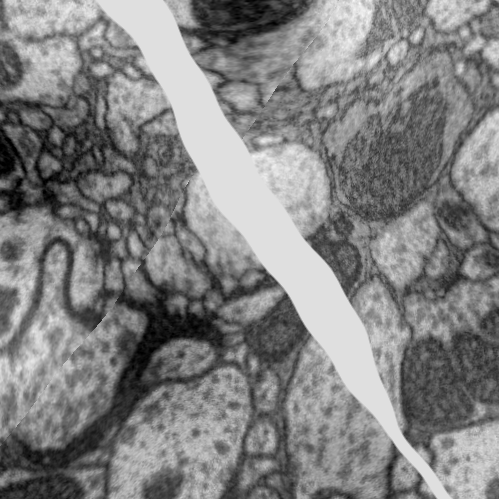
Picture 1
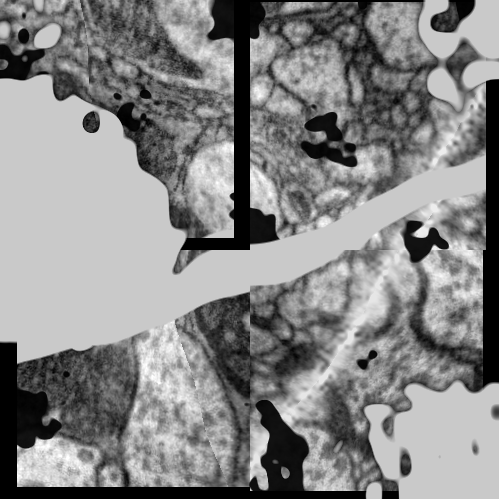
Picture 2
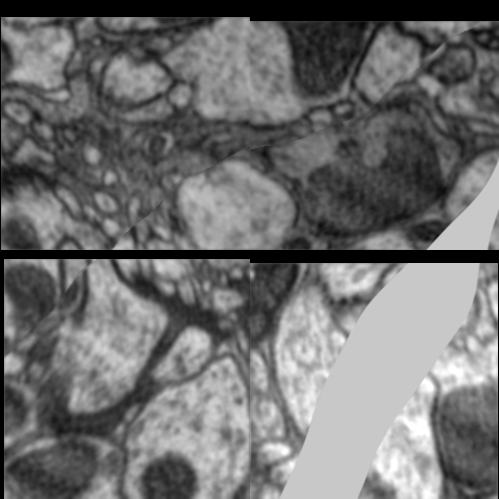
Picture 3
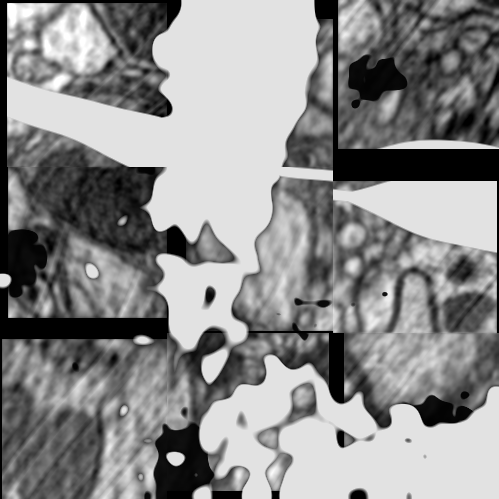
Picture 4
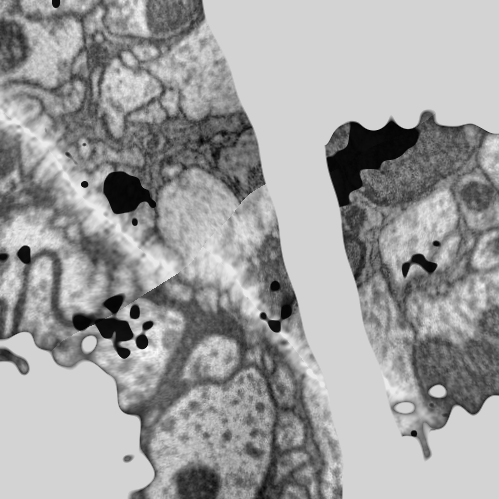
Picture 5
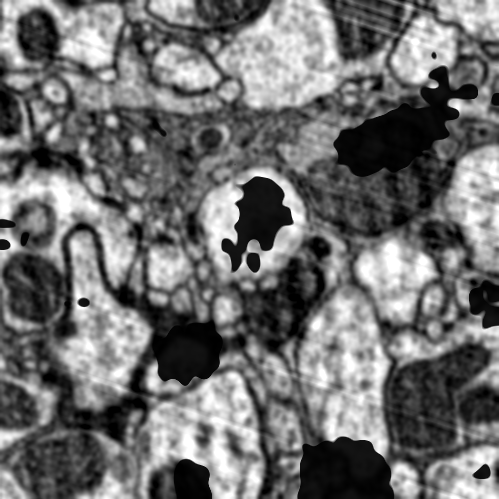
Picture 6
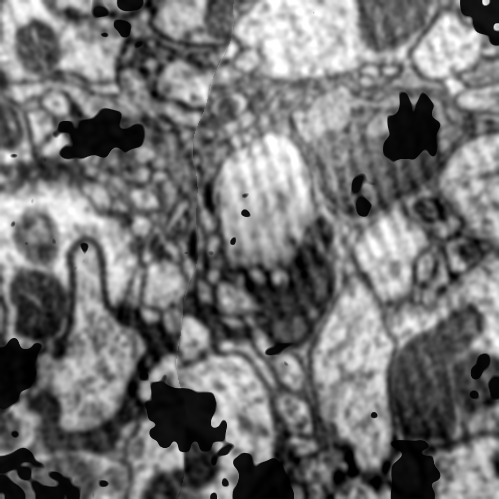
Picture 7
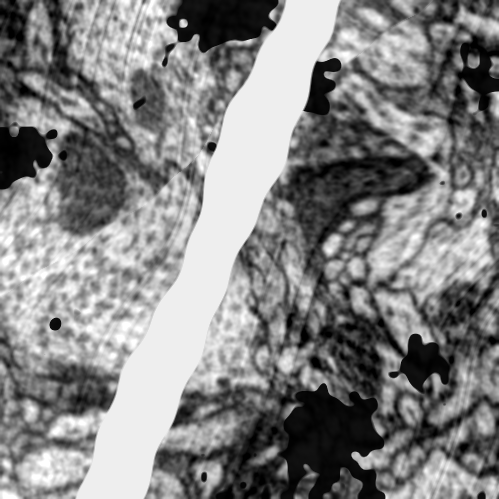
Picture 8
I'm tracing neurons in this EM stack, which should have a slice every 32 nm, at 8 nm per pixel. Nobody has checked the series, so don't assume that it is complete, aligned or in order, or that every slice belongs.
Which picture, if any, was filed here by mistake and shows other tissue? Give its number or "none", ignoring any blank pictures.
8

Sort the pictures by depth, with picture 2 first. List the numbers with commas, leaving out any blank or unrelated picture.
2, 1, 5, 4, 3, 7, 6

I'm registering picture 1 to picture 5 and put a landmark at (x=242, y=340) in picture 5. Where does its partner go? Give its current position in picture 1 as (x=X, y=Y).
(x=218, y=340)

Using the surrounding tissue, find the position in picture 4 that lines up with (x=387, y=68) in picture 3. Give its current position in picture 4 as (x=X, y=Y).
(x=79, y=45)

